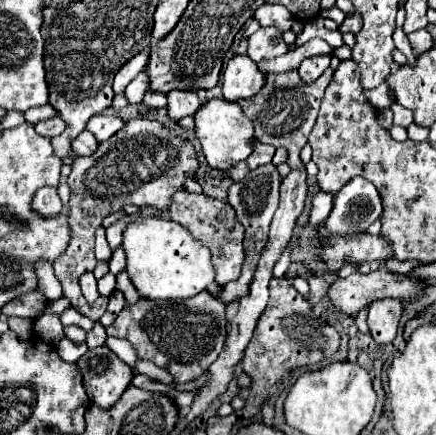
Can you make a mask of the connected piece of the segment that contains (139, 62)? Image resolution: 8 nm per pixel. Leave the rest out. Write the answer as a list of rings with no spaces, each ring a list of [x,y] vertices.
[[[145,49],[143,53],[137,53],[133,59],[129,59],[113,77],[113,93],[123,93],[127,83],[137,77],[143,69],[145,69],[145,59],[149,59],[149,49]]]

